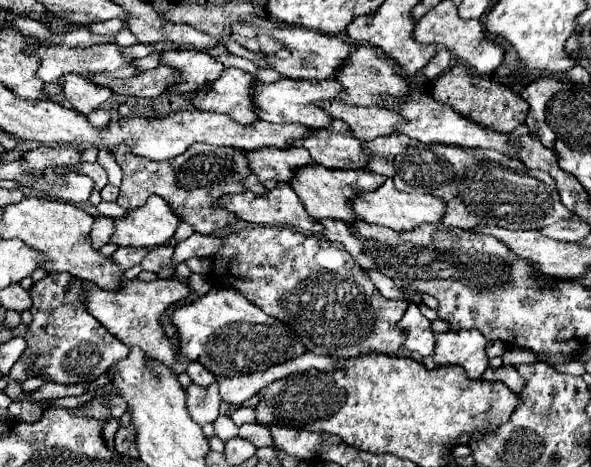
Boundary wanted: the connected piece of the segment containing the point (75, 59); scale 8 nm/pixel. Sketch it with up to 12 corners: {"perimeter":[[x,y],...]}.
{"perimeter":[[117,44],[93,48],[31,46],[37,76],[55,82],[71,72],[141,74]]}

